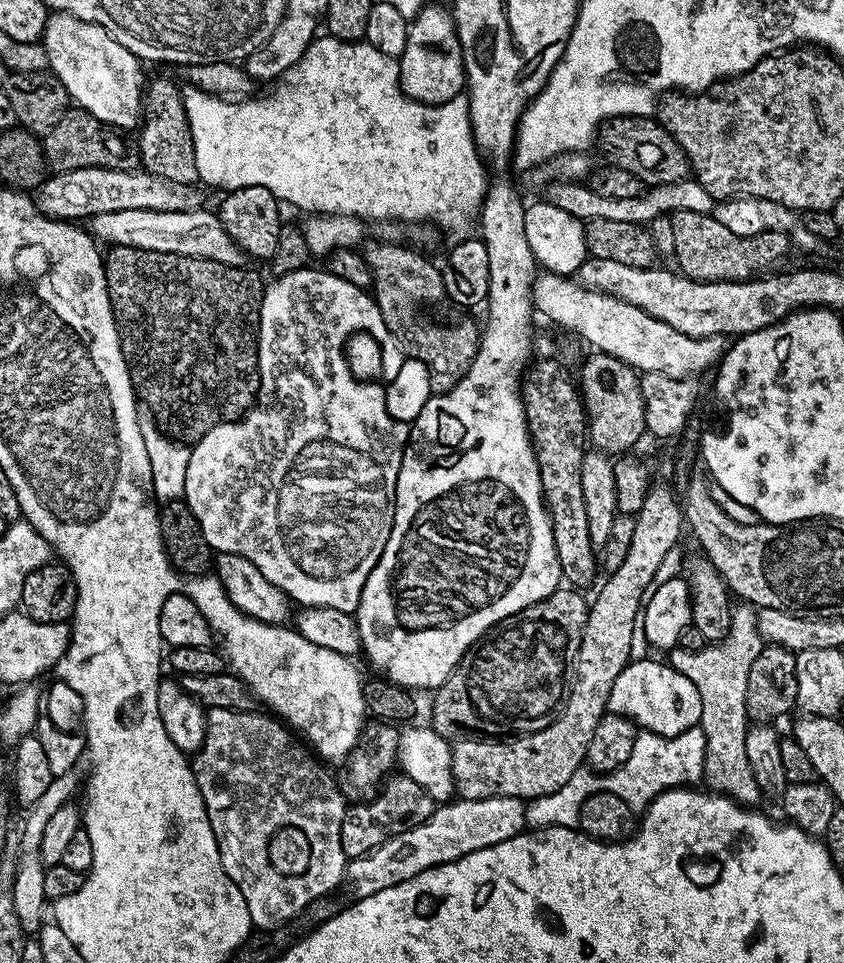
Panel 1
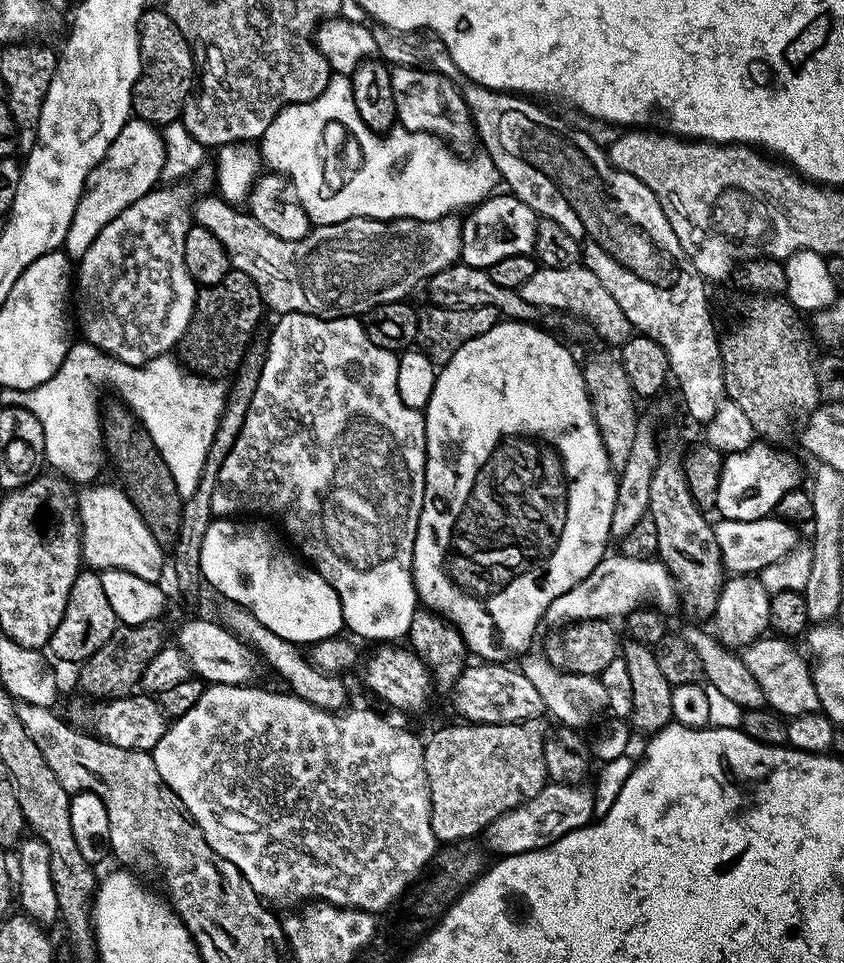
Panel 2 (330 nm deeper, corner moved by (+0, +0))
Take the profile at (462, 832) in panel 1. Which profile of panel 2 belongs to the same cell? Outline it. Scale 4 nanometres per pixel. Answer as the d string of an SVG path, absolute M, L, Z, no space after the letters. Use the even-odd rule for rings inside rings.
M545 783L543 790L533 800L527 800L522 806L502 814L490 827L482 833L482 844L489 853L497 852L497 857L503 858L537 852L539 848L550 846L567 832L573 832L586 827L593 819L591 787L584 788L580 784Z

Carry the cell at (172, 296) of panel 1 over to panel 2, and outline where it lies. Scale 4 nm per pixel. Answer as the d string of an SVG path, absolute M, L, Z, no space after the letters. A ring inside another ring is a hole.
M232 270L220 284L210 284L201 287L196 294L196 305L193 306L193 314L189 320L183 340L178 345L178 356L183 367L187 371L207 378L231 377L244 363L244 355L248 352L248 345L254 339L252 333L260 322L260 314L266 310L266 306L258 286L246 274Z

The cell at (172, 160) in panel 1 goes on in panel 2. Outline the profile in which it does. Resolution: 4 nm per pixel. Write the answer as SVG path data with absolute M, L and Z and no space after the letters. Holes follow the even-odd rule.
M148 8L142 14L140 63L142 71L138 82L132 88L132 111L135 119L157 126L179 121L186 101L193 95L198 65L192 55L188 39L182 34L182 30L178 30L178 26L174 26L167 11Z

